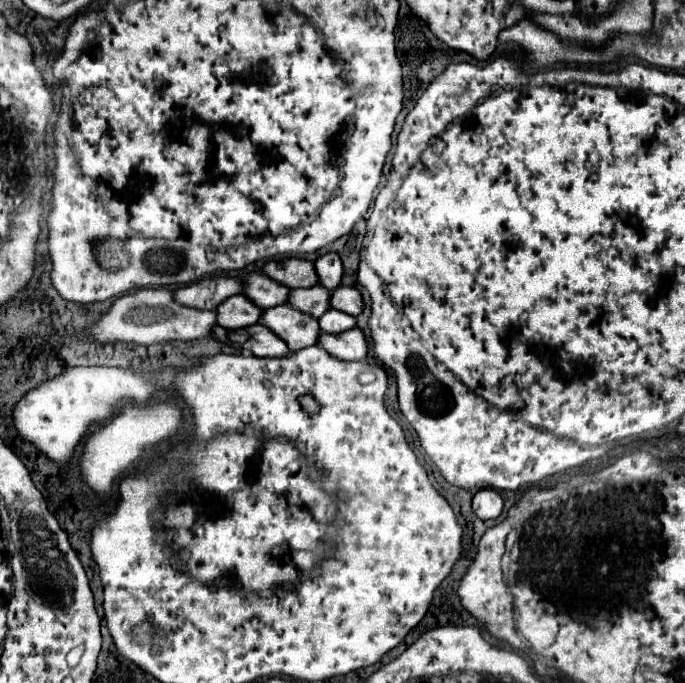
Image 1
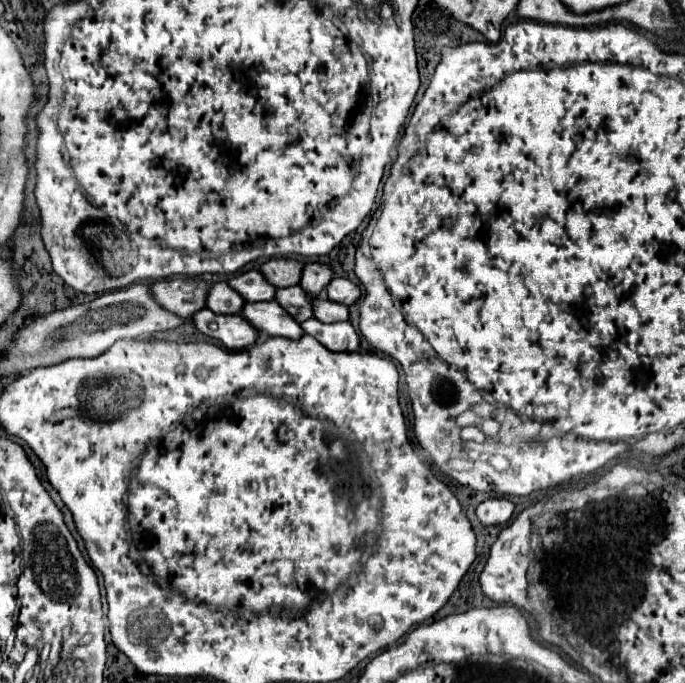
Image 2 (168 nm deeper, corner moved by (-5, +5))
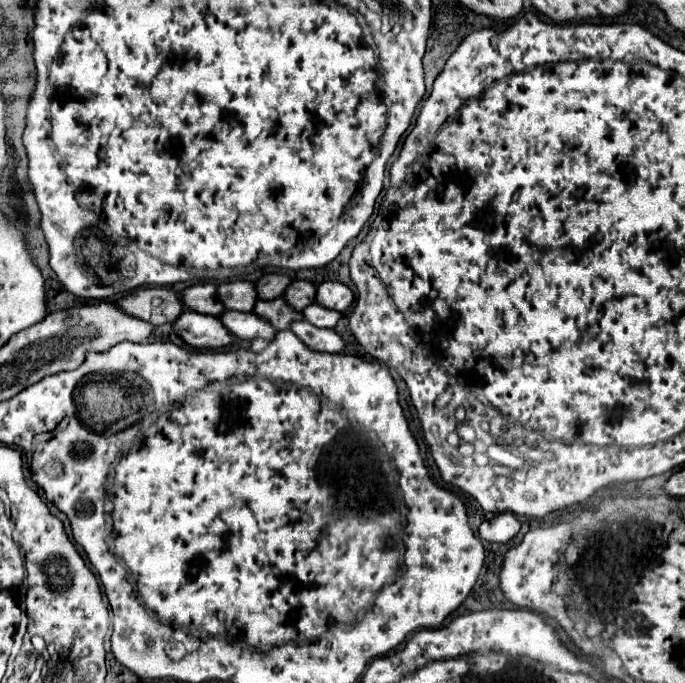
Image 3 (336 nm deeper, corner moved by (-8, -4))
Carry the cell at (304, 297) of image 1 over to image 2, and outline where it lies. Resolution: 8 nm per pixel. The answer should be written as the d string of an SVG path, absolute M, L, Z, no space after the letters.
M301 286L293 288L281 288L277 290L275 298L297 322L305 322L313 318L313 296L309 296Z

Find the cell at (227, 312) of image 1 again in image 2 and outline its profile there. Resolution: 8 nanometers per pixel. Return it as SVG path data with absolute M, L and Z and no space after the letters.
M227 282L213 284L213 290L209 290L209 302L207 308L215 314L241 314L245 306L245 300L227 286Z

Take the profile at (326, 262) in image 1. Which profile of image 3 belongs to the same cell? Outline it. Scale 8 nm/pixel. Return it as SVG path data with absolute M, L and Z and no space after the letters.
M292 281L292 283L286 287L282 299L284 299L294 311L302 311L306 305L314 303L314 295L316 295L314 283L310 283L310 281Z

